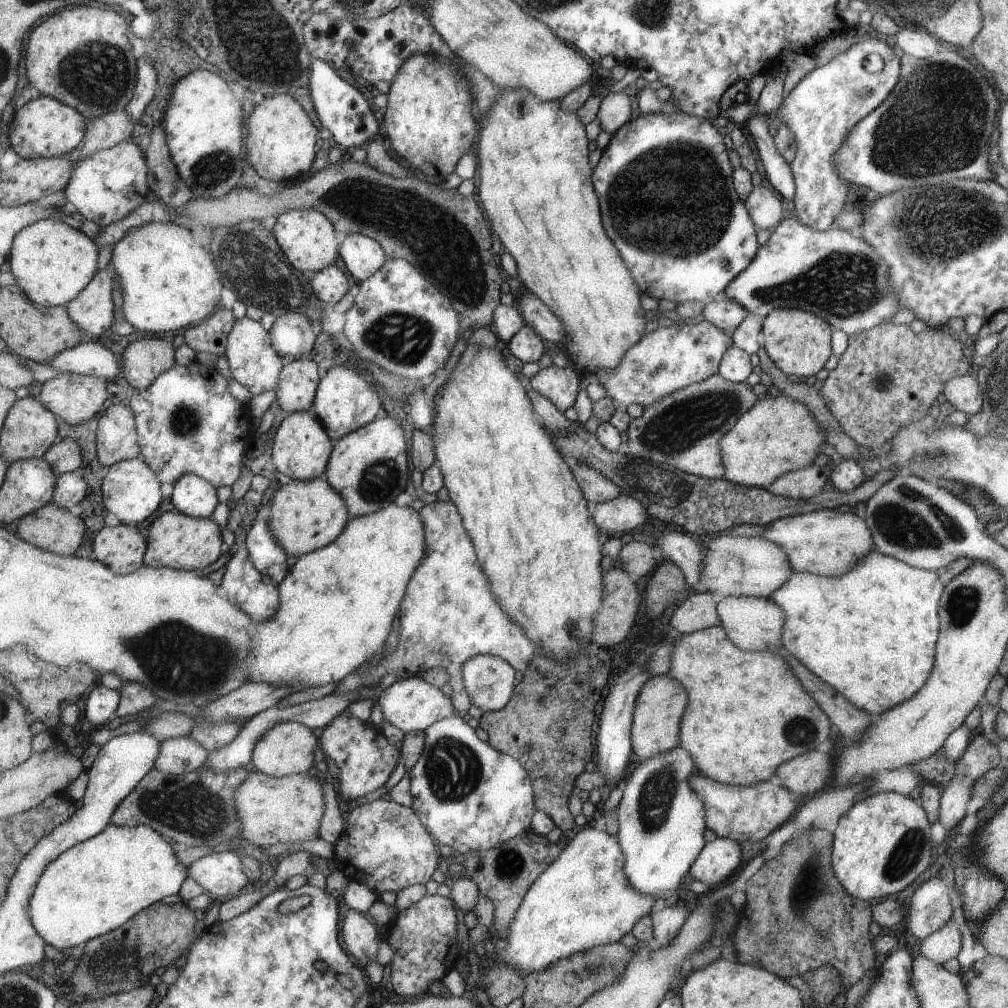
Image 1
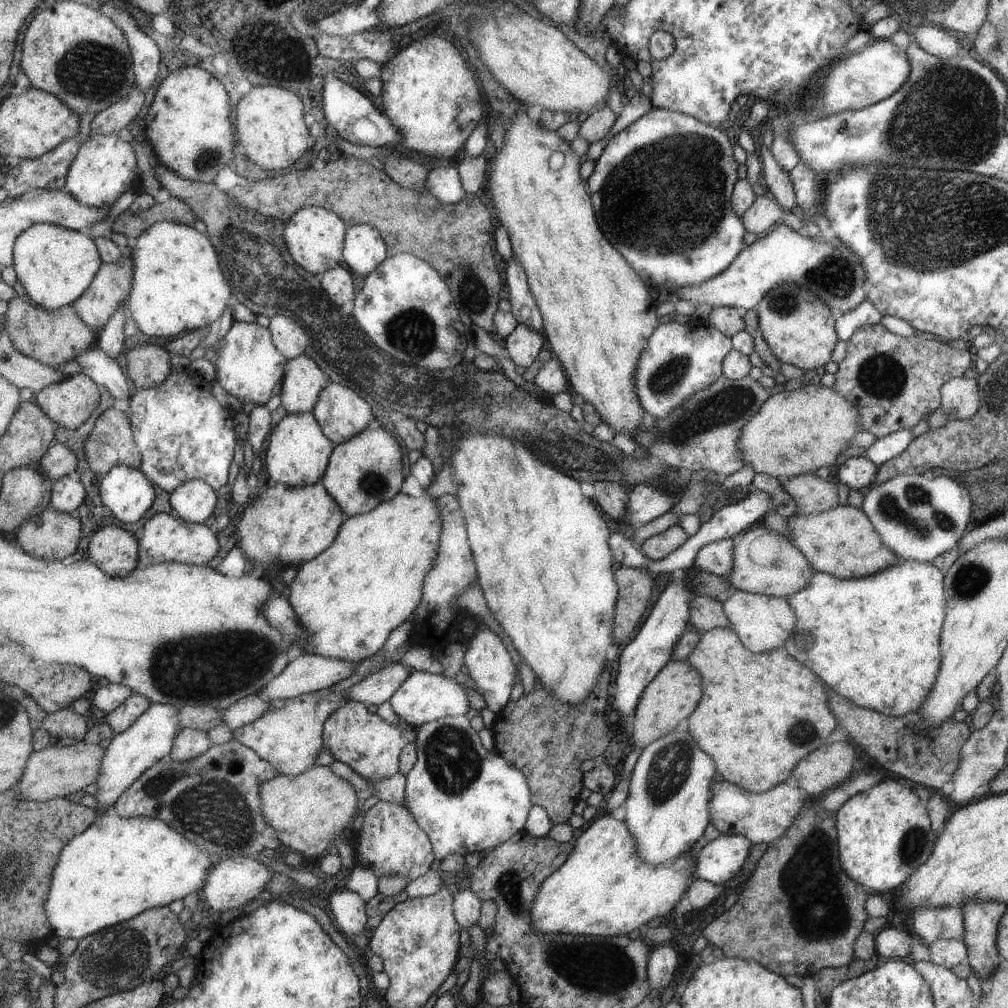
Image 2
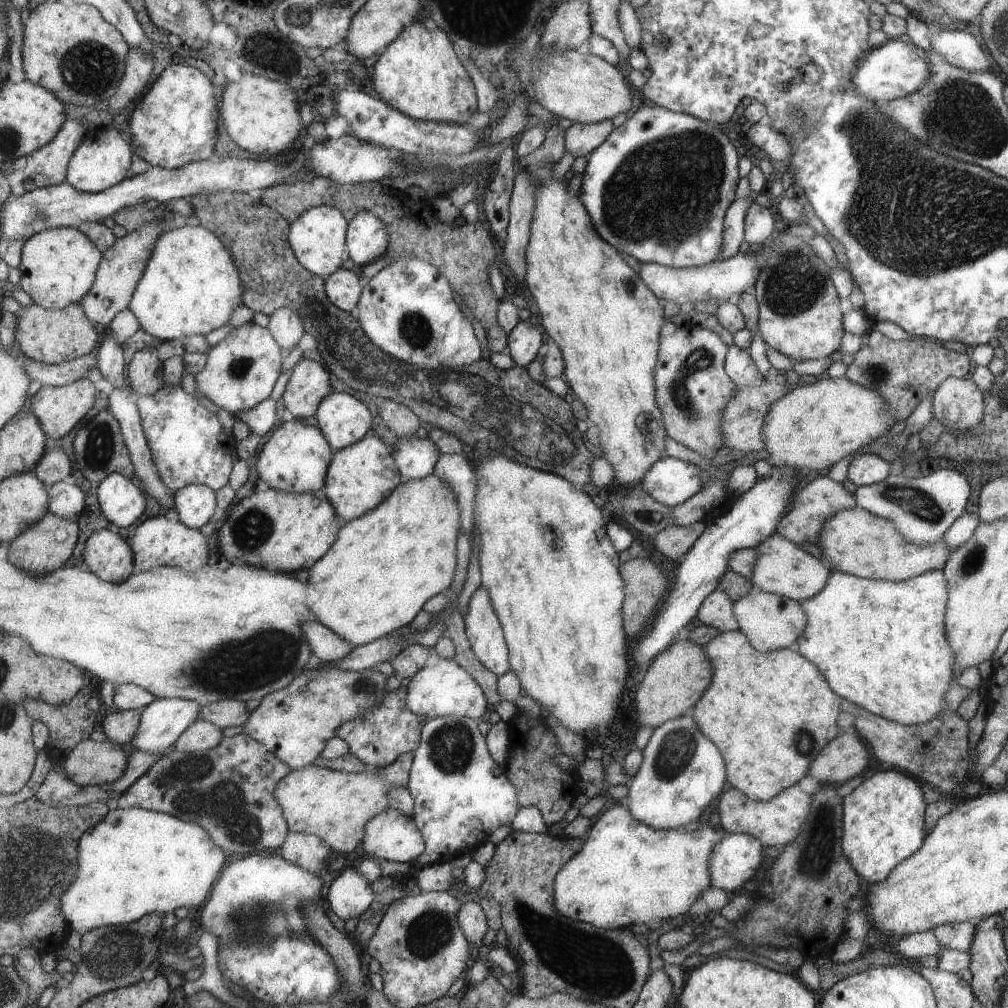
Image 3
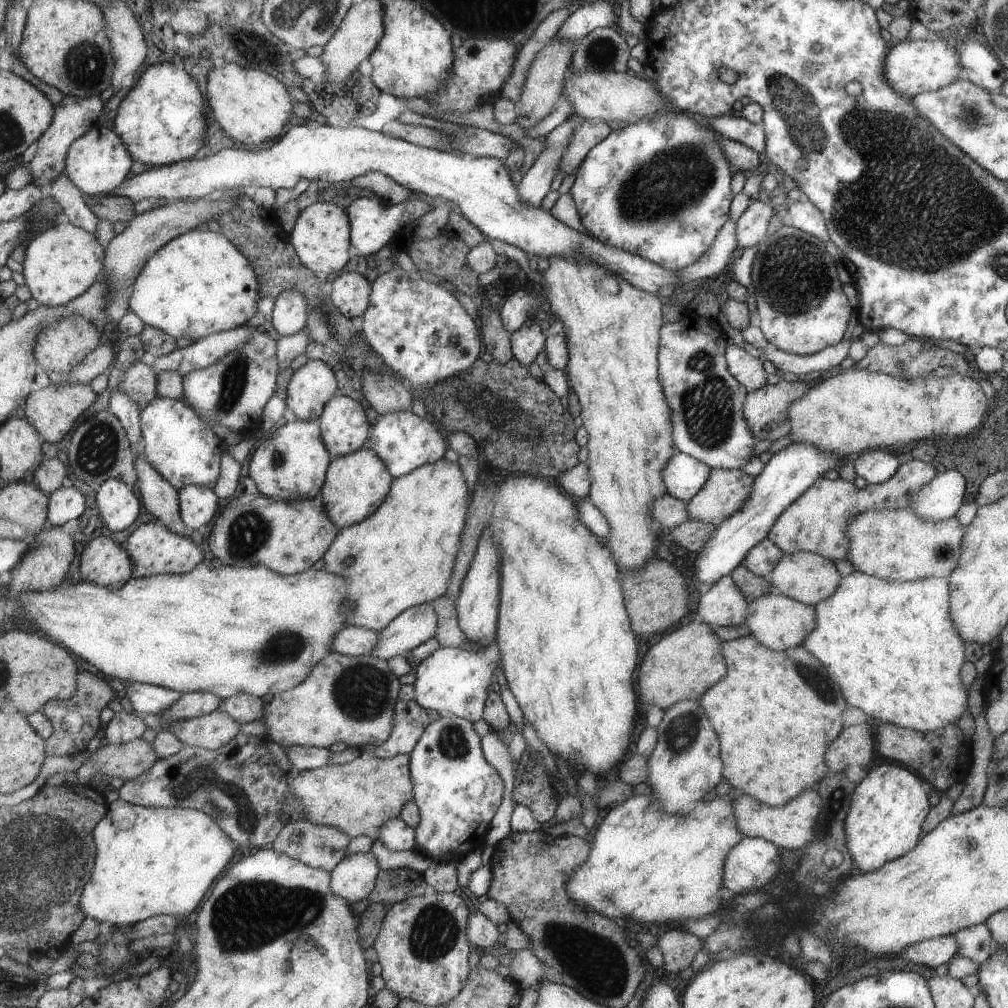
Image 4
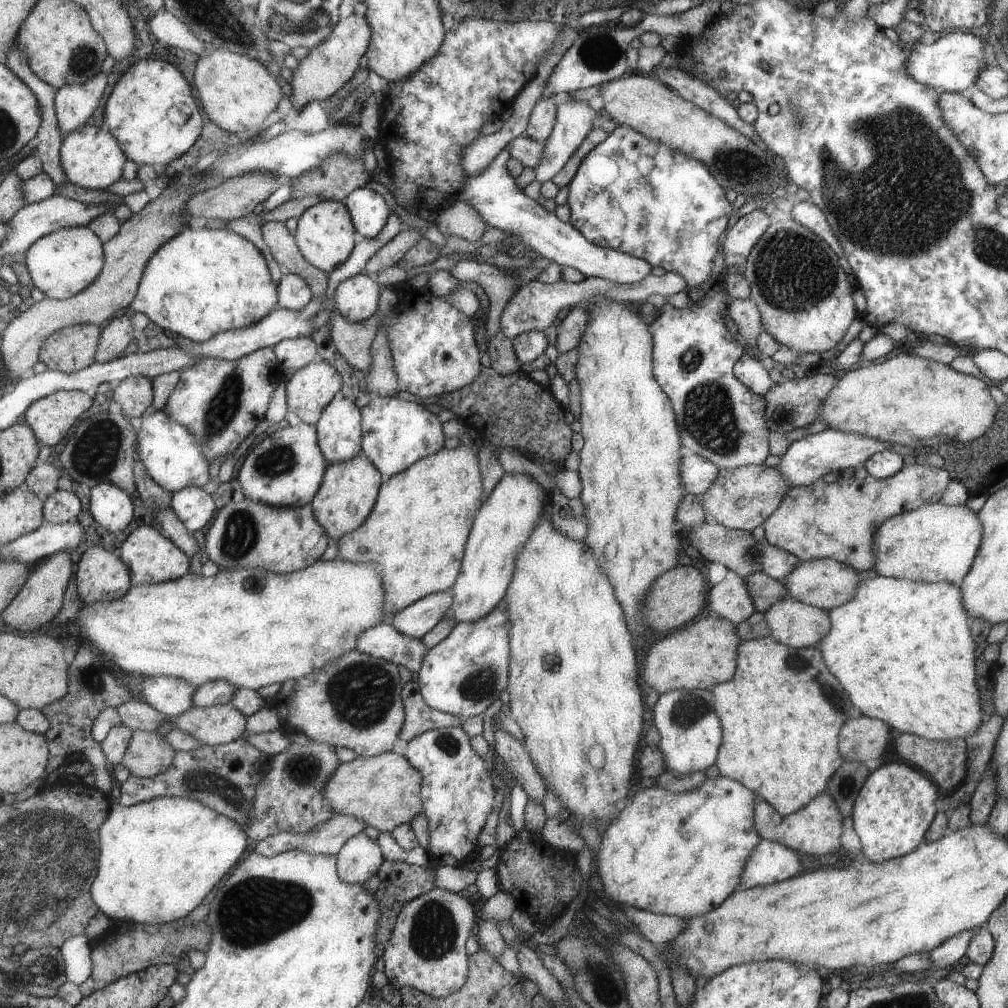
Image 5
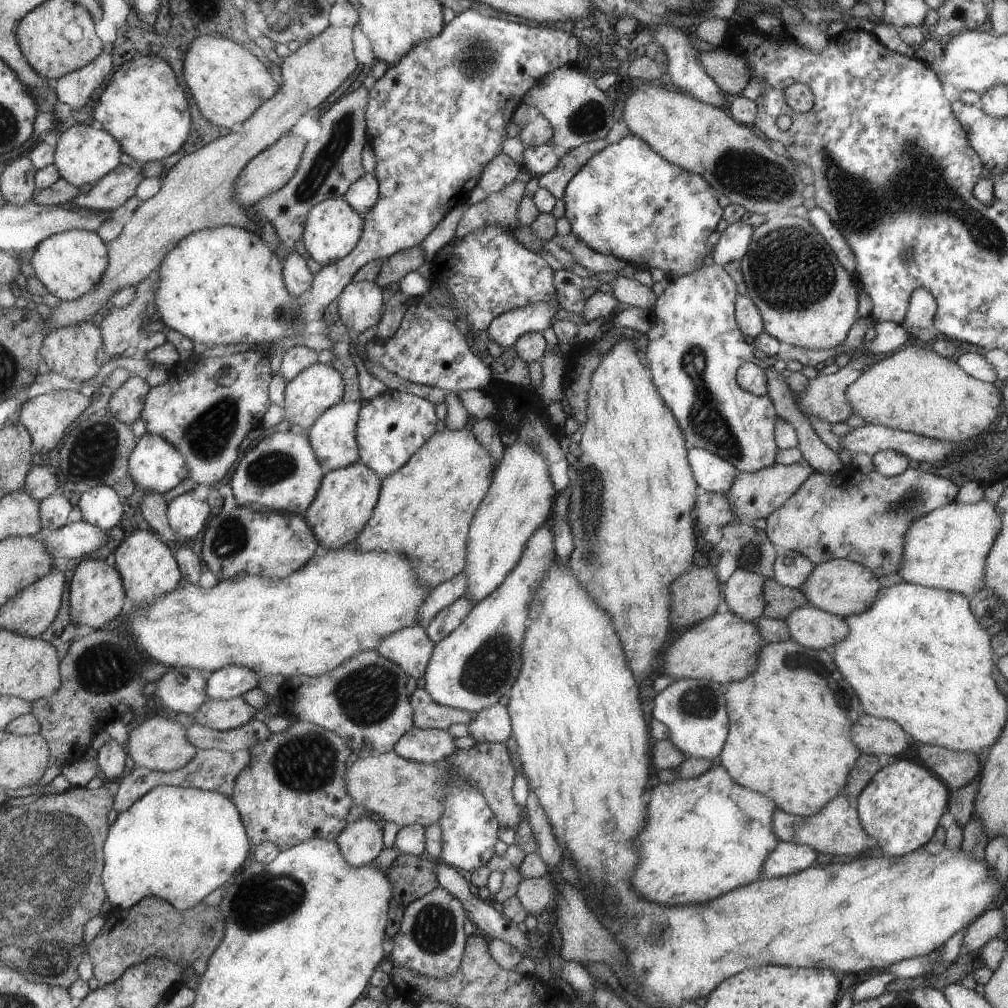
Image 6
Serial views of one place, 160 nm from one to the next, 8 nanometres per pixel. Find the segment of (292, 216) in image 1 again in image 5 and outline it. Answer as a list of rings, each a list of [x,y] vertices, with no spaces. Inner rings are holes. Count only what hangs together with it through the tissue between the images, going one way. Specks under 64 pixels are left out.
[[[329,199],[308,208],[298,220],[296,242],[307,262],[324,272],[331,273],[341,266],[355,250],[360,238],[353,224],[352,214],[340,201]]]

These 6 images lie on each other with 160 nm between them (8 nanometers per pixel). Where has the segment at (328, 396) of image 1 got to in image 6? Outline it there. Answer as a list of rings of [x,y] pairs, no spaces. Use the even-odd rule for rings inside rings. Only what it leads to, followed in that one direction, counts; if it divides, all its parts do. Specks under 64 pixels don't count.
[[[361,400],[350,403],[341,402],[332,406],[308,430],[308,435],[316,450],[316,455],[320,458],[326,473],[338,468],[345,468],[360,460],[360,446],[357,435],[362,406],[363,401]]]

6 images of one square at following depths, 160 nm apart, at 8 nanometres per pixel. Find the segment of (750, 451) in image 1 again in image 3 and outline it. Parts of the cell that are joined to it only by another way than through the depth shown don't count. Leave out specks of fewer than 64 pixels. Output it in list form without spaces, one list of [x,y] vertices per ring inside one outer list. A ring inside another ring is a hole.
[[[822,375],[813,384],[799,386],[787,391],[768,408],[764,418],[764,448],[769,452],[770,465],[789,467],[799,472],[824,473],[830,466],[845,458],[851,452],[860,450],[865,444],[875,441],[879,436],[888,434],[894,424],[894,416],[884,397],[873,389],[863,388],[842,377],[829,377]]]

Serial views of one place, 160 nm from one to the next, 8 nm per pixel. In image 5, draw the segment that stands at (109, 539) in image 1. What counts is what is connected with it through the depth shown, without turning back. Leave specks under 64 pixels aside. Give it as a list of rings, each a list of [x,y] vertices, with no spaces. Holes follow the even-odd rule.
[[[101,546],[85,549],[78,562],[76,584],[84,604],[123,598],[132,587],[129,565]]]

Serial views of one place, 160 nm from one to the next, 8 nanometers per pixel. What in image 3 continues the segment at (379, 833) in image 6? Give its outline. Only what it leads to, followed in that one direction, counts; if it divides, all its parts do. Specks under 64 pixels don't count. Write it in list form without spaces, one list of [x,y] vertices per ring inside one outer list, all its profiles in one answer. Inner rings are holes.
[[[343,867],[327,892],[330,908],[343,921],[358,918],[375,903],[373,886],[359,868]]]

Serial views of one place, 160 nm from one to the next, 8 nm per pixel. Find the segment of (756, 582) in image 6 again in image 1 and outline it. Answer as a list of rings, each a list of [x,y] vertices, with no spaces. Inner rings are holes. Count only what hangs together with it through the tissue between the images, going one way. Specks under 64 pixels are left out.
[[[704,591],[687,595],[679,602],[669,624],[684,634],[707,627],[719,627],[721,621],[716,613],[716,600],[714,595]]]

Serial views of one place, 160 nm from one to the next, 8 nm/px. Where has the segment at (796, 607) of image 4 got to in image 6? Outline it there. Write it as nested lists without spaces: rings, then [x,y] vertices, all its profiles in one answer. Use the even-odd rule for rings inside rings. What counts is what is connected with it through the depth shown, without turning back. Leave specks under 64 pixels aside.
[[[811,604],[793,609],[785,618],[790,640],[809,649],[830,651],[849,632],[844,617],[825,612]]]

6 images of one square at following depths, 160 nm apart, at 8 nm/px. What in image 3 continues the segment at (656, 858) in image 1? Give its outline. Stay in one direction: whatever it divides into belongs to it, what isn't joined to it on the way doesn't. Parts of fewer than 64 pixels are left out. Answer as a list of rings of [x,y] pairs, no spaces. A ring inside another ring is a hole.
[[[690,712],[666,720],[661,726],[655,727],[647,739],[647,744],[642,748],[642,759],[637,772],[631,778],[628,794],[623,803],[629,812],[639,822],[649,825],[654,829],[676,829],[696,822],[695,818],[701,814],[701,810],[717,798],[726,787],[727,769],[720,749],[712,740],[700,731],[699,725],[693,720]]]

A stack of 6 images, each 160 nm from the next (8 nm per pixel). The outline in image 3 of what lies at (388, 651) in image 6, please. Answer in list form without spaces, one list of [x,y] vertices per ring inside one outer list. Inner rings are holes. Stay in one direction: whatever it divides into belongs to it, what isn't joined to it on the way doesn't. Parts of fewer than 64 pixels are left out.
[[[318,620],[303,623],[302,629],[315,654],[315,659],[321,663],[333,663],[353,652],[354,644],[342,639],[331,627]]]

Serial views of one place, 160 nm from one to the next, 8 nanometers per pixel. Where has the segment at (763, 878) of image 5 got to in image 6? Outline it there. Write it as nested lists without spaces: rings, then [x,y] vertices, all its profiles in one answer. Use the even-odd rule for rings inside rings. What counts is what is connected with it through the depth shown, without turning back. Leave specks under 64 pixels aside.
[[[779,842],[765,857],[761,878],[780,877],[783,874],[795,874],[813,864],[817,851],[807,845]]]

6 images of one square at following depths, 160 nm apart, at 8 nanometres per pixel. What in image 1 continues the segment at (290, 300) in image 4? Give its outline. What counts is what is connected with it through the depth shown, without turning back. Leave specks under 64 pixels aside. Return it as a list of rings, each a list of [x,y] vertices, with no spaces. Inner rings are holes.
[[[287,311],[274,321],[269,331],[273,346],[283,358],[288,358],[287,362],[311,354],[317,340],[309,316],[299,311]]]

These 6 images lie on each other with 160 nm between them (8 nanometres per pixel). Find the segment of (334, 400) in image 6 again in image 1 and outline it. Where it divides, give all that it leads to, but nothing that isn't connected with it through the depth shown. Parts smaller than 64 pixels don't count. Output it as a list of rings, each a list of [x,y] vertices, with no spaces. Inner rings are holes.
[[[308,356],[291,360],[281,371],[277,390],[279,408],[288,413],[309,411],[316,399],[323,372]]]

